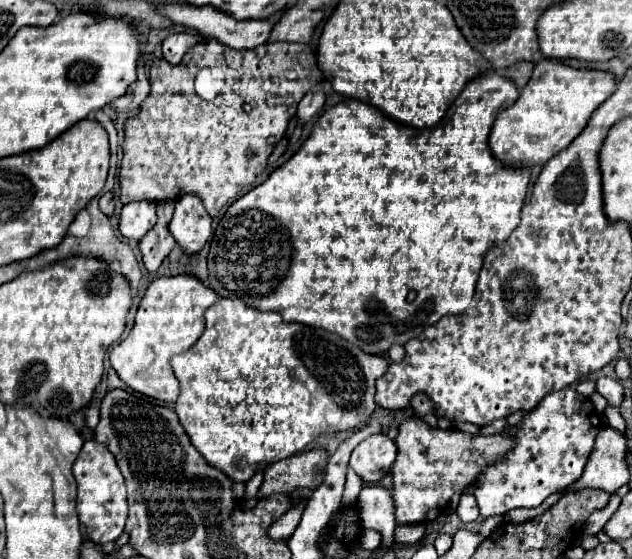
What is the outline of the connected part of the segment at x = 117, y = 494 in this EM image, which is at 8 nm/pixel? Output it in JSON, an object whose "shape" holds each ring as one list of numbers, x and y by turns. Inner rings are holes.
{"shape":[[85,441,75,465,73,475,79,485,77,493,77,511,79,521,83,527,87,527,87,537,93,543,111,543,117,541,119,535,125,529,127,521,127,491,123,483,123,475,117,469,115,457,109,453,109,449,97,441]]}

